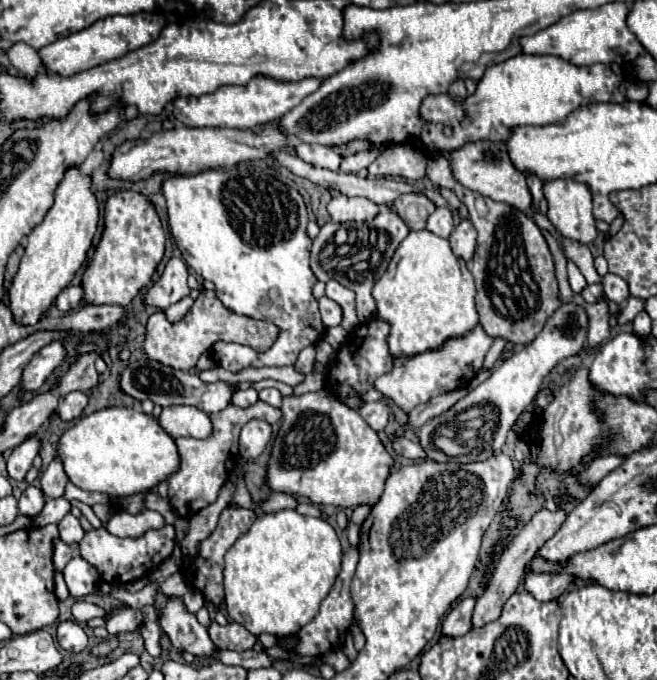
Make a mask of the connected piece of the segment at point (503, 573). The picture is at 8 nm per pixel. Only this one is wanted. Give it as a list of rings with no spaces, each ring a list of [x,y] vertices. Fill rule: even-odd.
[[[558,507],[556,511],[540,509],[540,511],[520,529],[520,533],[512,539],[512,543],[508,545],[508,549],[506,549],[504,555],[500,557],[500,561],[498,561],[498,565],[496,565],[496,571],[494,571],[494,575],[492,575],[486,591],[484,591],[482,597],[478,597],[478,601],[476,601],[474,615],[472,615],[472,625],[474,625],[474,627],[482,627],[482,625],[486,625],[486,623],[490,623],[490,621],[500,619],[502,605],[504,605],[506,599],[516,591],[516,587],[520,585],[520,581],[522,581],[524,575],[526,575],[524,569],[526,569],[528,563],[534,559],[534,555],[538,553],[540,545],[544,545],[544,541],[548,541],[548,539],[554,537],[554,533],[560,529],[560,525],[566,521],[566,517],[568,517],[568,513],[566,513],[562,507]]]

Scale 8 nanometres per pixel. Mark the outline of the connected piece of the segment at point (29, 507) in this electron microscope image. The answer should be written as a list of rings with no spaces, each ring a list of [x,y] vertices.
[[[28,485],[28,487],[26,487],[26,491],[22,493],[20,501],[18,501],[20,515],[34,519],[34,517],[36,517],[36,515],[42,511],[44,503],[46,503],[46,497],[44,497],[44,493],[42,493],[38,487],[34,487],[34,485]]]

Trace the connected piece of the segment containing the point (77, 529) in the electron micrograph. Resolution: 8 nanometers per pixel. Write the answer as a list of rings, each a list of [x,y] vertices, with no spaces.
[[[70,513],[58,523],[58,529],[60,529],[60,539],[66,545],[78,545],[84,537],[84,529],[80,527],[80,521],[76,517],[72,517]]]

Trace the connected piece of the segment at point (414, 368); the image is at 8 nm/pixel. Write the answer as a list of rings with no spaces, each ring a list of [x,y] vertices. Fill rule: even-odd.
[[[478,325],[466,337],[446,341],[438,351],[426,351],[426,353],[410,357],[410,359],[404,359],[404,357],[396,359],[394,369],[386,375],[380,375],[374,383],[374,387],[382,395],[390,397],[404,413],[410,413],[418,403],[424,403],[436,395],[466,387],[470,383],[470,379],[476,375],[476,371],[482,369],[484,355],[488,353],[492,341],[494,339],[490,335],[486,335],[484,329]]]

